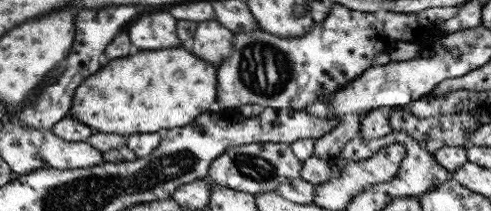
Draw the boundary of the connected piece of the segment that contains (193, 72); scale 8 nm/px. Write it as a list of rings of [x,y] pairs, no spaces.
[[[174,47],[172,51],[162,49],[152,53],[136,53],[120,61],[116,59],[78,87],[69,113],[94,132],[126,136],[163,133],[184,127],[202,113],[214,109],[218,98],[216,71],[222,64],[223,60],[206,63],[182,47]]]

